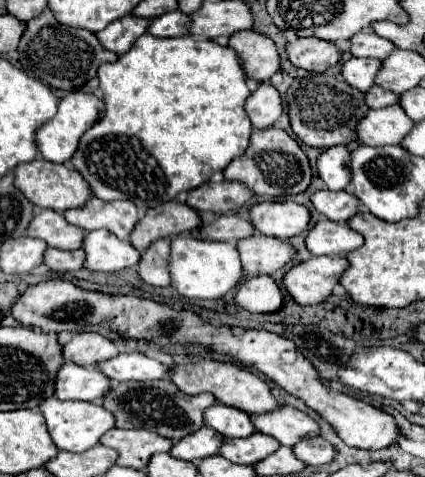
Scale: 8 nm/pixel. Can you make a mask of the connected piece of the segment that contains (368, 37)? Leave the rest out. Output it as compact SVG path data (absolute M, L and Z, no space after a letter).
M361 31L351 39L351 55L353 57L377 57L384 60L391 55L395 45L391 41L379 37L373 31Z

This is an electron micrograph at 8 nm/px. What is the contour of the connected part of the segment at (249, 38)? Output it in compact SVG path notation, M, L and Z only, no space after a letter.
M257 31L235 33L229 41L229 47L233 47L241 55L243 67L245 67L245 73L249 79L265 83L275 73L281 71L277 45L269 37L265 37Z

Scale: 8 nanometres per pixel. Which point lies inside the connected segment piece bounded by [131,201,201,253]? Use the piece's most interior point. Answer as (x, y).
(172, 218)

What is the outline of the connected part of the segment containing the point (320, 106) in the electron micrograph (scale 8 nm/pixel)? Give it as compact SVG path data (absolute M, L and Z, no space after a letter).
M313 75L309 79L295 79L287 91L289 119L293 133L307 145L329 149L333 145L349 145L355 141L355 129L359 121L367 115L369 107L365 103L365 93L347 85L343 79L329 75Z

